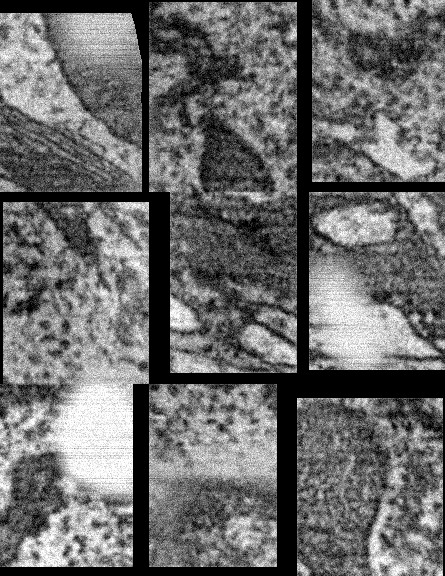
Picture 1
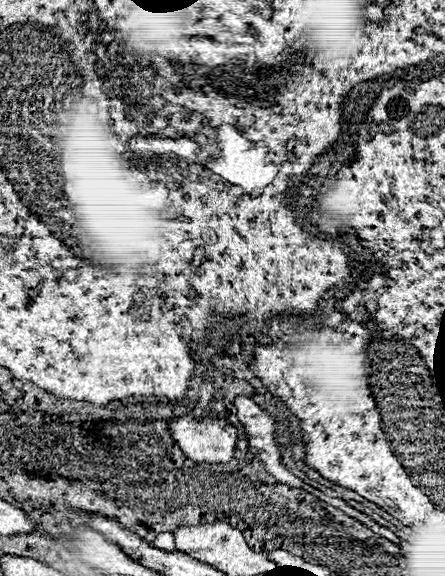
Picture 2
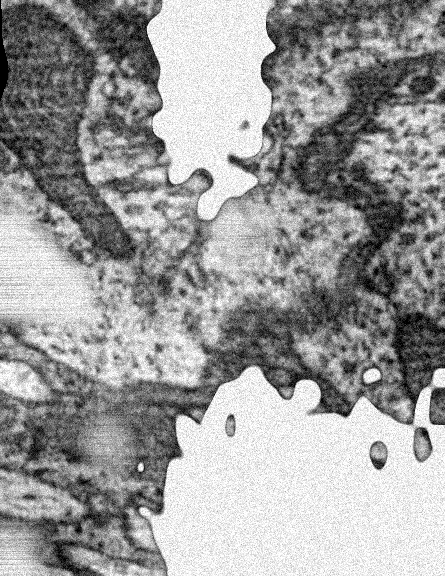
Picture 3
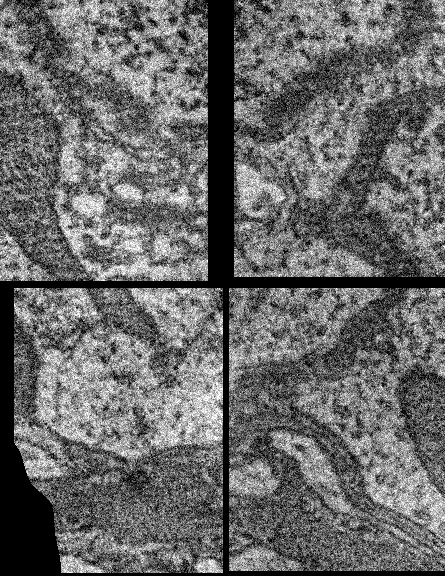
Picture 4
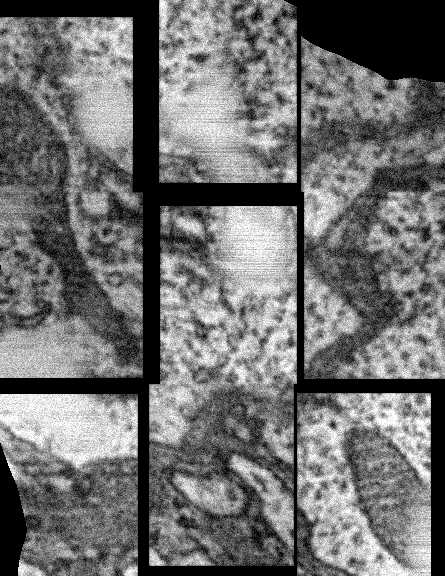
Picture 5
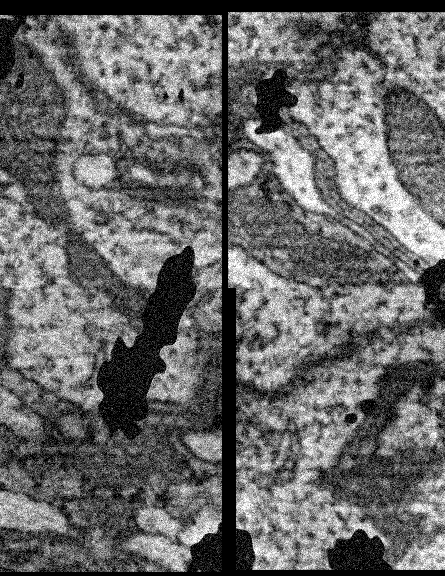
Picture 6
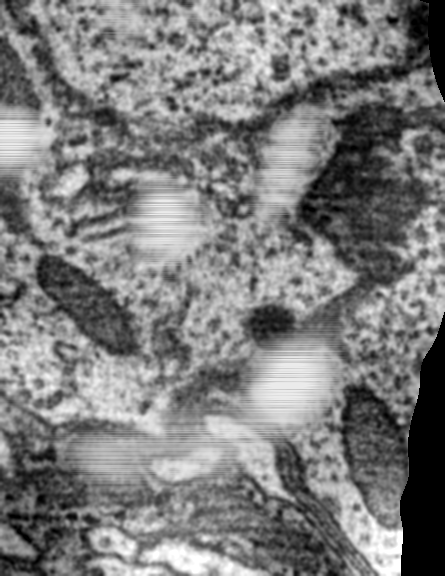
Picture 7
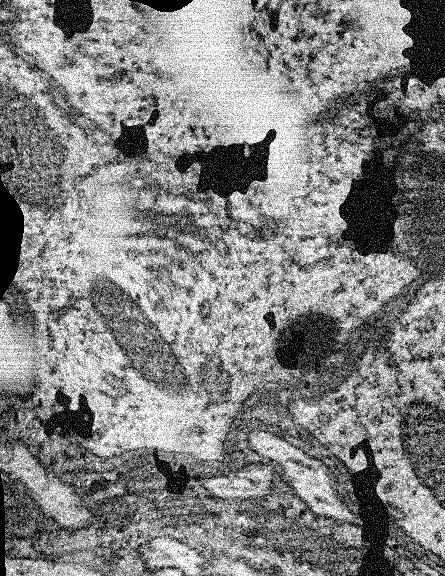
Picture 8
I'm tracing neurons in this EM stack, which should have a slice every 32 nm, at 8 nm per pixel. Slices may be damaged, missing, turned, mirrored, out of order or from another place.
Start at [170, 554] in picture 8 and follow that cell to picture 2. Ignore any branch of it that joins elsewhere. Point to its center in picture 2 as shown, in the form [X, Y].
[165, 541]

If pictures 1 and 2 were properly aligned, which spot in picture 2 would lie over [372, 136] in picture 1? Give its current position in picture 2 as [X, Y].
[212, 148]

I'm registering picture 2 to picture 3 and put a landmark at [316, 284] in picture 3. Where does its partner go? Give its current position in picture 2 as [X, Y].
[294, 311]

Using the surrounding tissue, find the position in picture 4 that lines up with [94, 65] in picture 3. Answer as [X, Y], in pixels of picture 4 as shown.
[67, 128]

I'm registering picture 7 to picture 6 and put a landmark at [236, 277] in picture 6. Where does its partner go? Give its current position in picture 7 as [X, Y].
[188, 565]

